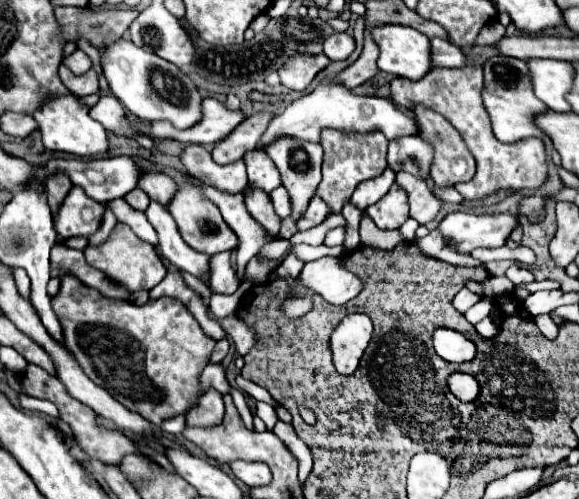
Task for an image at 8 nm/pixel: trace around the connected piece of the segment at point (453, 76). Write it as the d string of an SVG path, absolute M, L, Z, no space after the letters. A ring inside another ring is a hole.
M482 67L432 69L424 79L416 83L396 77L390 83L390 89L392 89L392 101L396 101L396 105L400 105L402 109L412 109L414 103L420 103L444 115L460 131L460 135L464 137L468 149L476 159L476 177L470 183L456 185L456 191L460 191L466 199L480 199L506 189L510 191L518 191L522 187L537 189L547 180L549 166L544 155L544 145L540 139L530 137L530 139L522 139L512 145L506 145L492 135L492 125L480 97Z

